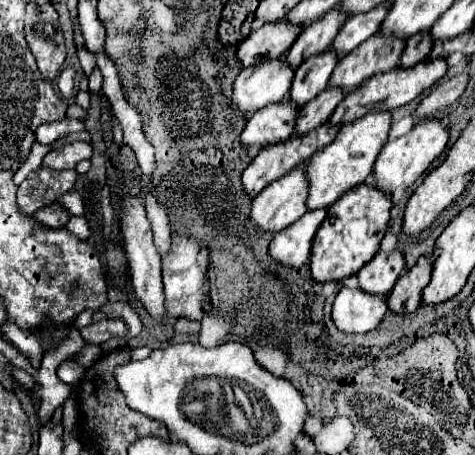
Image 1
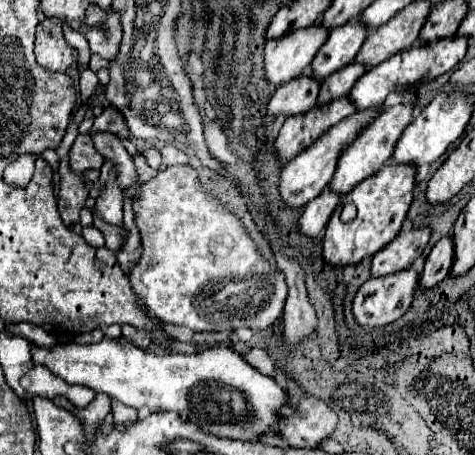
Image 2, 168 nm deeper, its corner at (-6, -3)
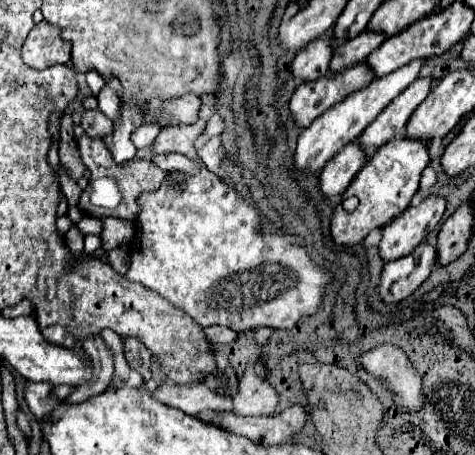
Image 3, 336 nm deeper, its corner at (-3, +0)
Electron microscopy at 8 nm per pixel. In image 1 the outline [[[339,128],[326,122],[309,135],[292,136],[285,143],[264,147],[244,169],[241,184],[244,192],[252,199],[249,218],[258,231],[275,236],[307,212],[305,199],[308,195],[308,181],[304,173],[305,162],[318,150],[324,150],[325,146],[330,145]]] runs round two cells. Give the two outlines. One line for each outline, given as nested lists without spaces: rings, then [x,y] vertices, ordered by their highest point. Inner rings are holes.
[[[326,122],[324,125],[316,128],[316,130],[311,131],[309,135],[301,137],[292,136],[285,143],[264,147],[264,150],[259,151],[258,155],[252,159],[248,167],[244,169],[243,175],[241,175],[241,184],[244,192],[254,200],[270,183],[277,181],[280,177],[284,177],[284,175],[290,173],[296,167],[305,164],[318,150],[324,150],[325,146],[330,145],[333,139],[335,139],[339,128],[339,126],[330,126]]]
[[[305,164],[296,167],[290,173],[280,177],[277,181],[270,183],[263,191],[252,200],[249,213],[250,222],[264,233],[277,235],[280,230],[286,229],[295,221],[298,221],[307,212],[305,199],[308,195],[308,181],[304,173]]]

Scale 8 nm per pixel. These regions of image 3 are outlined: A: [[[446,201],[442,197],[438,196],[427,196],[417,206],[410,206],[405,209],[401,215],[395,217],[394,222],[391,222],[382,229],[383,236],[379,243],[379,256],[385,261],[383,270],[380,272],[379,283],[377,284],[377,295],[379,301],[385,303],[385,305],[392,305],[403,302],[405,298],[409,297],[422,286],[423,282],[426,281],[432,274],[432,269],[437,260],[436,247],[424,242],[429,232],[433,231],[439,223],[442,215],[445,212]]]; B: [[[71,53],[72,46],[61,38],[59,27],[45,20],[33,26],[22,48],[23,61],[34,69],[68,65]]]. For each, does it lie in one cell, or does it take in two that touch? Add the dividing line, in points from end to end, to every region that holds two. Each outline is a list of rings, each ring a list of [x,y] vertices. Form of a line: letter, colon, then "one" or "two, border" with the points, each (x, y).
A: two, border (423, 242), (408, 254), (385, 264)
B: one

